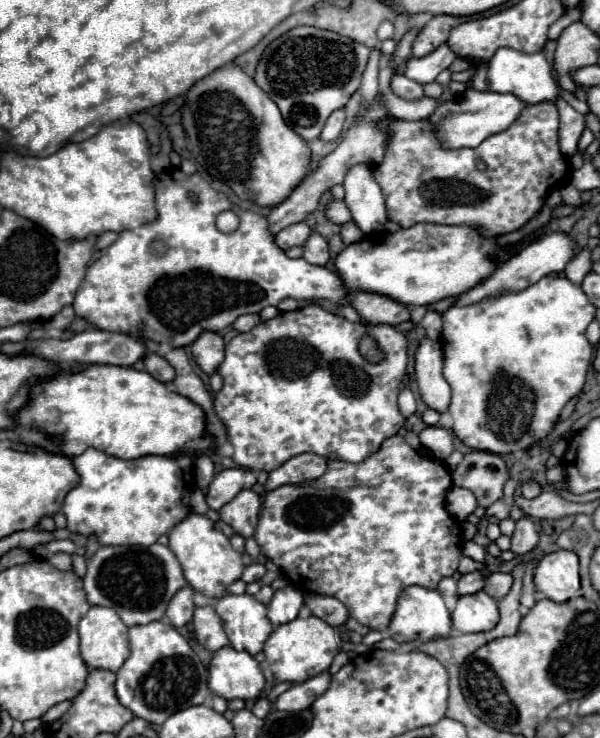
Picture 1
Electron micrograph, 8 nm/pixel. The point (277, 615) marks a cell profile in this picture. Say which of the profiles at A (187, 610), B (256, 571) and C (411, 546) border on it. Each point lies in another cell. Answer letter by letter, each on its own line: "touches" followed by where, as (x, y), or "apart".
A: apart
B: apart
C: touches (297, 588)

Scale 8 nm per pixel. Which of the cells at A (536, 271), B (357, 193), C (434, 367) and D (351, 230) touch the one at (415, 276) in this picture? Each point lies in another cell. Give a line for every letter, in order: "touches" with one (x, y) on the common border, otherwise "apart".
A: touches (479, 283)
B: touches (374, 233)
C: apart
D: touches (355, 241)

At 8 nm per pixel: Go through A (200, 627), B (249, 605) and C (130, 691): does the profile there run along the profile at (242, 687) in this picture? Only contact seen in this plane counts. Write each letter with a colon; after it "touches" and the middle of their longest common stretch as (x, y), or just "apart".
A: touches (220, 647)
B: touches (241, 650)
C: touches (207, 682)

